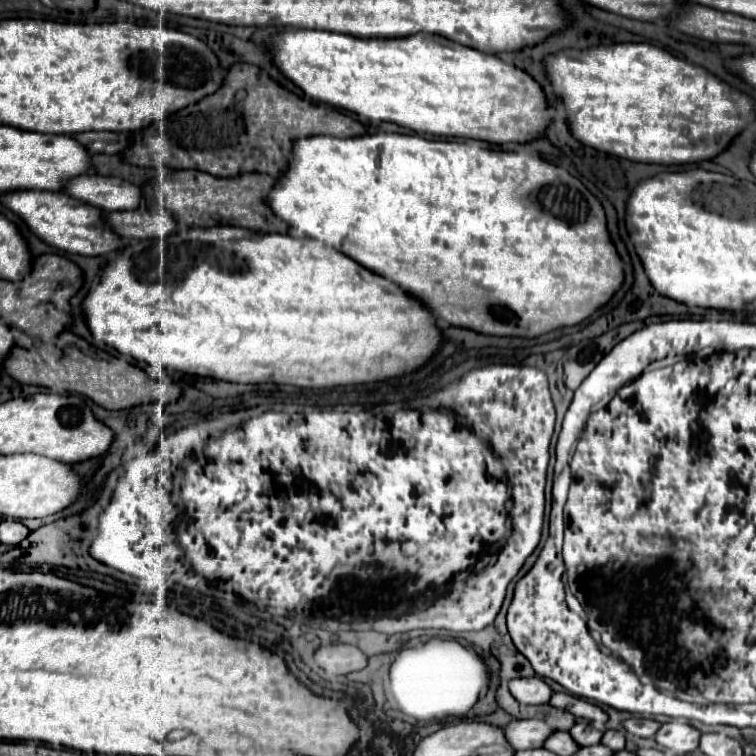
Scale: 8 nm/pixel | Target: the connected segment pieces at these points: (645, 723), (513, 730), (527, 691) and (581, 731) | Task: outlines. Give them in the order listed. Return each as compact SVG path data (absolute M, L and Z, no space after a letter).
M632 717L632 719L626 719L624 723L624 729L630 733L630 735L634 735L634 737L654 737L654 733L658 731L658 727L660 727L660 723L658 721L652 721L652 719L636 719L636 717Z
M516 719L508 725L502 725L500 731L506 737L506 741L518 751L518 749L542 747L542 743L554 729L550 729L540 719Z
M540 677L512 679L508 681L508 689L520 705L542 705L548 703L552 695L552 689Z
M586 721L576 723L576 725L570 729L570 735L572 735L572 739L574 739L580 747L600 743L600 739L602 739L602 731L600 731L600 729L596 729L594 725L586 723Z

